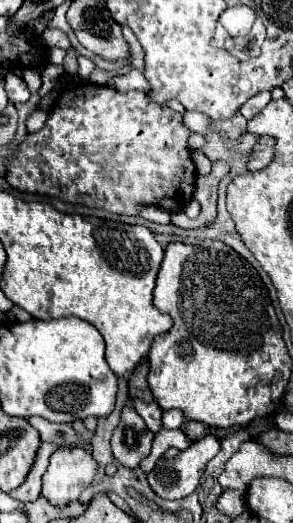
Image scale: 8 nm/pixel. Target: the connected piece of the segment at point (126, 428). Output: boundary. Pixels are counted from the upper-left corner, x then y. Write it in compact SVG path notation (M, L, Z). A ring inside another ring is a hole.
M131 405L123 409L121 423L111 439L115 459L123 467L135 469L151 453L151 443L153 443L153 433L147 431L139 413Z

